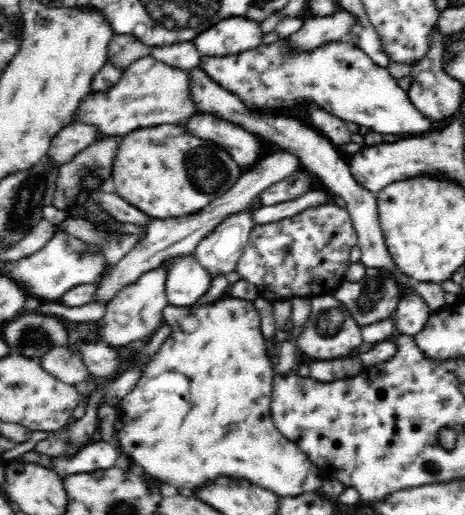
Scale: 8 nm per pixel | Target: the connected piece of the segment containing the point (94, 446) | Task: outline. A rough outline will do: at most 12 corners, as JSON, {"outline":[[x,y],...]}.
{"outline":[[94,440],[66,460],[57,458],[54,471],[71,474],[120,465],[112,442]]}

